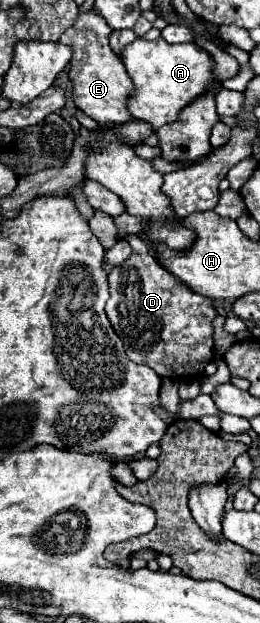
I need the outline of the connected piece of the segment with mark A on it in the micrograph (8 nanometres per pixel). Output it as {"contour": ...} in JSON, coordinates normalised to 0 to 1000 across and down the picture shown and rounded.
{"contour":[[[531,59],[469,82],[469,101],[523,140],[492,162],[492,175],[523,191],[562,194],[592,210],[623,201],[685,194],[692,178],[715,169],[846,133],[823,120],[823,95],[754,69],[654,72],[631,63],[562,66]]]}

